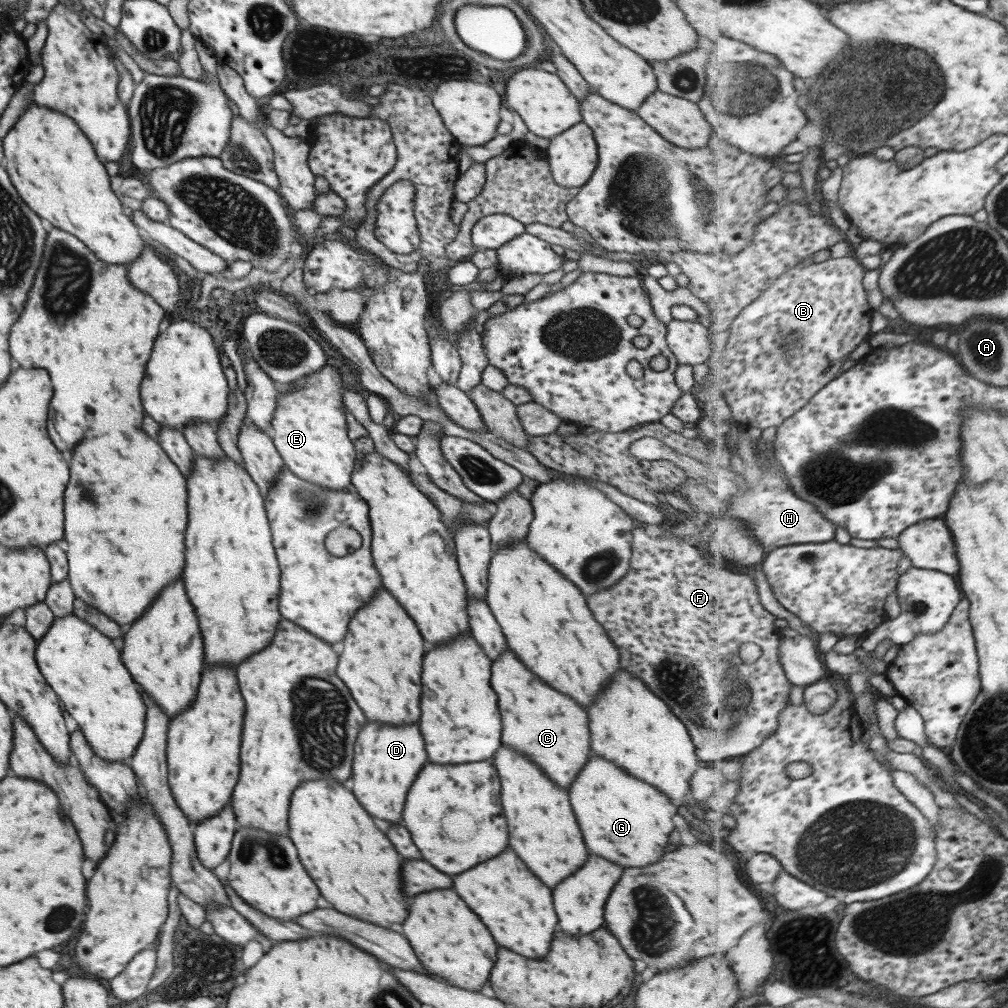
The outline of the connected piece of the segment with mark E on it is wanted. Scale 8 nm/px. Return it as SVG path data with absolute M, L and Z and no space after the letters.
M324 365L317 372L318 383L312 383L308 379L301 385L294 382L295 386L288 392L280 394L273 418L269 428L273 446L289 473L293 473L307 483L319 486L329 491L347 491L350 487L350 476L356 464L356 453L353 444L347 437L347 422L344 413L347 411L341 402L341 377L335 367Z

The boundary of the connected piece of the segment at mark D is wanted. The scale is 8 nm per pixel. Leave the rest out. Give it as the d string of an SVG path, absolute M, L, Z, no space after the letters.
M367 722L357 734L352 760L351 794L361 808L379 820L399 824L405 792L415 780L419 768L427 762L417 726L377 726L375 722Z

